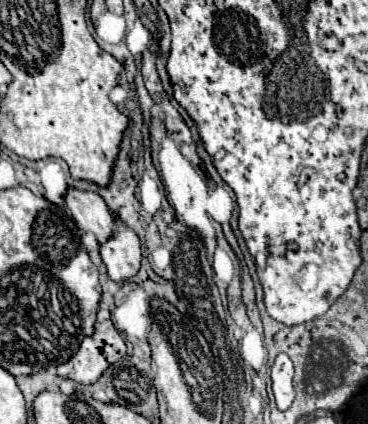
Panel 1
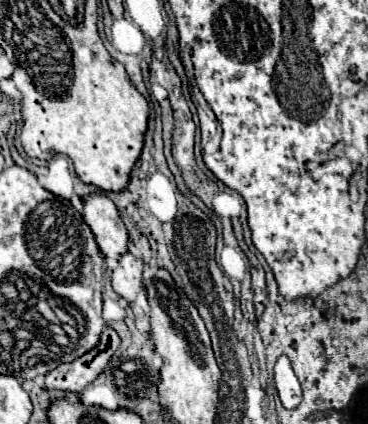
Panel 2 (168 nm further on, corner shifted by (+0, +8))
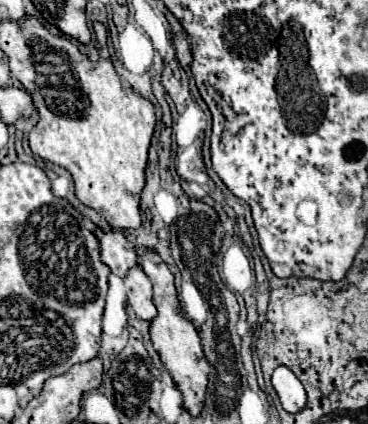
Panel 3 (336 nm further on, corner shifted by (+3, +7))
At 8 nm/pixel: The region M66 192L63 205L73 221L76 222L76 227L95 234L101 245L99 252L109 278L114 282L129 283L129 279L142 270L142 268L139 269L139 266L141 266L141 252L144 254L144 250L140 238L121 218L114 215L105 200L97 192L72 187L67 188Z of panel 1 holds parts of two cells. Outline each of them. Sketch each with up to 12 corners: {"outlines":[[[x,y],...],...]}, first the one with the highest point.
{"outlines":[[[69,187],[63,205],[76,227],[109,240],[115,215],[89,190]],[[115,216],[99,252],[108,276],[129,283],[142,270],[140,238]]]}

